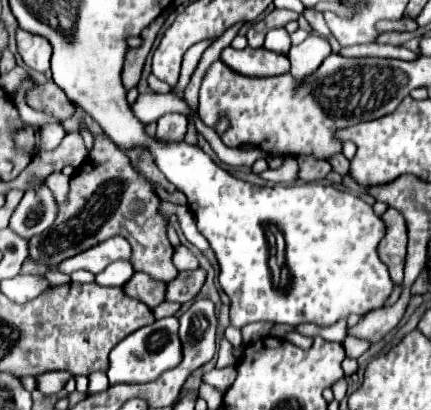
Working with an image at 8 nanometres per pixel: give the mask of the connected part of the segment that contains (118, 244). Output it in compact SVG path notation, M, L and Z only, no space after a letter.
M114 236L114 238L100 242L98 246L90 248L90 250L86 250L86 252L80 252L72 258L66 258L64 262L58 264L58 270L62 274L72 274L76 270L88 270L92 274L98 274L108 264L112 264L114 260L120 260L120 258L126 258L126 260L130 258L130 244L122 236Z

